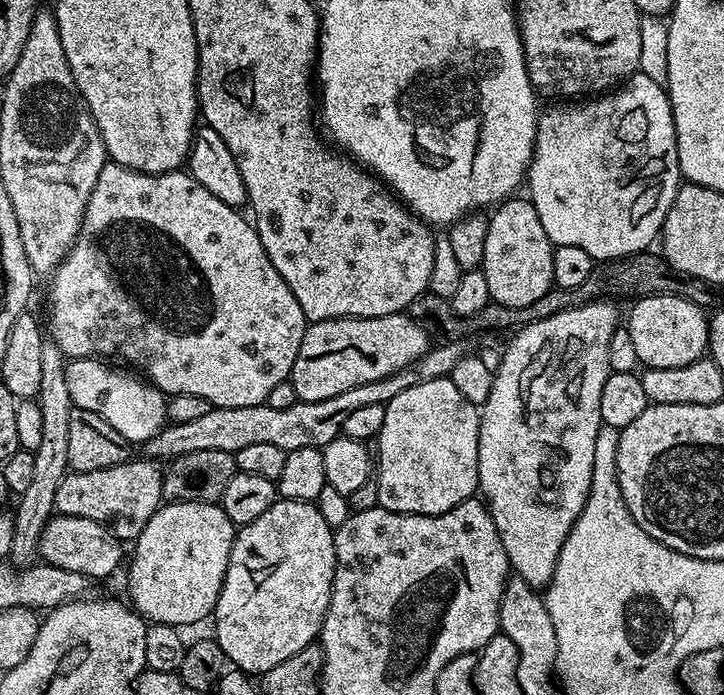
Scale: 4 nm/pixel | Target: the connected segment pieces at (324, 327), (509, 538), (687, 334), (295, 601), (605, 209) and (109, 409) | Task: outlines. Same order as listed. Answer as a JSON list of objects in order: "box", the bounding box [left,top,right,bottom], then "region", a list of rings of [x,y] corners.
[{"box":[290,312,430,402],"region":[[[404,312],[386,314],[382,318],[342,318],[341,320],[317,320],[309,323],[304,330],[302,346],[298,346],[298,358],[294,358],[294,366],[290,381],[297,392],[297,401],[322,402],[326,398],[334,398],[334,394],[343,394],[346,390],[354,390],[354,386],[366,386],[366,382],[378,382],[401,372],[418,358],[425,356],[430,347],[428,332],[423,323],[412,319]]]},{"box":[478,298,618,590],"region":[[[608,298],[591,300],[570,310],[562,310],[562,314],[554,314],[545,320],[536,320],[532,324],[523,325],[515,333],[516,336],[508,344],[500,365],[495,365],[493,388],[489,397],[482,405],[480,413],[480,429],[478,430],[478,478],[480,486],[479,495],[488,506],[489,514],[494,518],[494,526],[498,530],[498,538],[506,550],[506,558],[511,571],[521,580],[525,580],[530,587],[537,590],[547,589],[552,582],[552,575],[556,569],[558,558],[562,554],[562,546],[582,510],[586,506],[586,498],[590,494],[590,478],[594,474],[594,438],[598,438],[601,428],[600,411],[602,410],[602,386],[606,386],[610,366],[610,338],[614,338],[618,327],[616,321],[616,308]]]},{"box":[626,296,708,368],"region":[[[641,296],[635,301],[626,327],[644,368],[686,366],[708,350],[708,316],[701,305],[681,296]]]},{"box":[214,498,336,674],"region":[[[283,498],[277,499],[266,514],[254,518],[254,522],[243,525],[237,531],[214,613],[214,639],[226,654],[229,665],[249,674],[263,674],[274,670],[278,662],[294,658],[294,654],[319,637],[326,610],[330,606],[336,569],[333,531],[326,526],[326,518],[318,514],[315,503]]]},{"box":[526,71,682,262],"region":[[[637,71],[628,77],[623,86],[609,91],[607,94],[597,95],[595,98],[585,99],[583,102],[560,102],[557,108],[548,108],[539,113],[536,122],[536,149],[532,151],[532,165],[528,168],[526,177],[527,195],[530,197],[534,210],[538,210],[538,218],[542,218],[542,230],[546,230],[546,238],[554,246],[578,246],[578,250],[586,250],[593,261],[615,262],[626,256],[635,256],[653,247],[659,237],[660,229],[664,227],[664,219],[676,197],[682,183],[680,163],[678,162],[678,146],[676,145],[676,127],[672,117],[672,107],[668,101],[668,94],[663,84],[656,84],[646,74]]]},{"box":[64,358,168,446],"region":[[[100,358],[69,359],[64,365],[64,372],[70,398],[75,407],[90,410],[90,414],[98,414],[98,418],[106,418],[106,422],[110,422],[110,426],[114,426],[114,430],[118,430],[118,434],[122,434],[122,438],[126,438],[129,445],[142,446],[165,427],[168,420],[168,400],[165,393],[145,379],[143,375],[137,374],[127,367],[124,367],[125,369],[111,368],[108,364],[111,363]]]}]

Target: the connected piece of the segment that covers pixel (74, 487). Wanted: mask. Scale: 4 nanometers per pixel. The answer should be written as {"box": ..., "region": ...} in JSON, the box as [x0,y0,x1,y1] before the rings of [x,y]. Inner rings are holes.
{"box":[55,458,164,542],"region":[[[130,458],[125,464],[106,466],[106,470],[90,470],[89,472],[69,471],[61,478],[57,488],[55,511],[61,516],[74,518],[90,518],[94,522],[104,524],[121,542],[134,542],[138,534],[150,522],[150,518],[162,506],[164,500],[164,468],[157,461],[147,458]]]}

